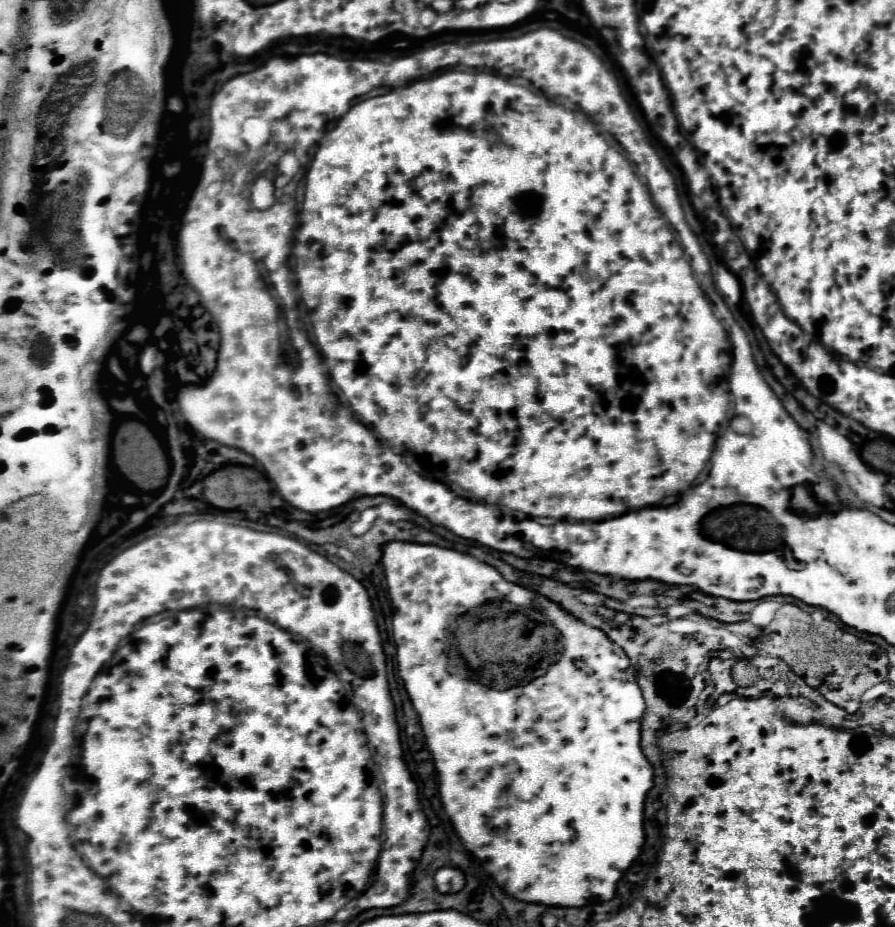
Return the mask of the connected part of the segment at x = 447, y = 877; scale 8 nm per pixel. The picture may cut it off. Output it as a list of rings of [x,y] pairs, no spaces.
[[[443,866],[435,872],[435,886],[441,894],[453,894],[463,890],[465,886],[465,874],[459,868]]]

